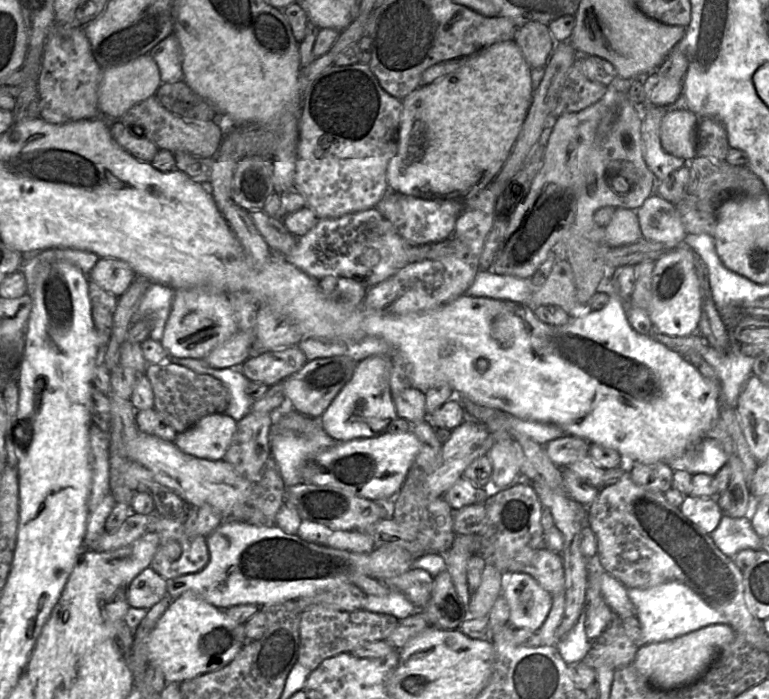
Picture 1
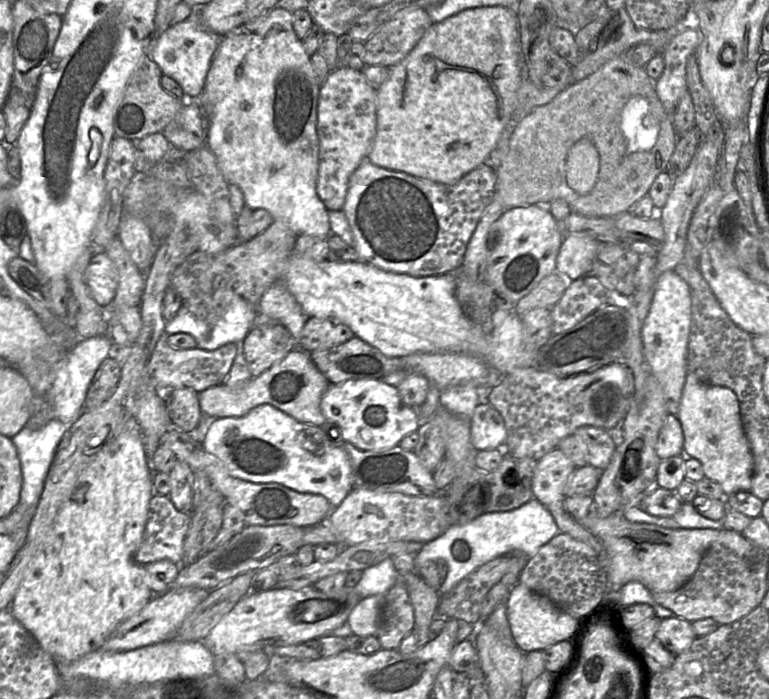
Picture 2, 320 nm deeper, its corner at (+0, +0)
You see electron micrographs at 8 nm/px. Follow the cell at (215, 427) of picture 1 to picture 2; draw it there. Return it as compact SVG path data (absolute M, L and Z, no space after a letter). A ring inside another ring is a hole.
M269 404L256 406L244 416L216 419L208 430L203 449L218 458L236 478L253 483L280 483L301 493L319 494L324 496L333 508L354 488L347 452L334 445L321 426L297 421Z

